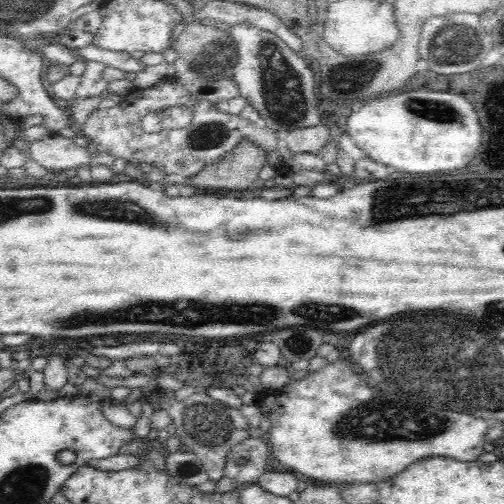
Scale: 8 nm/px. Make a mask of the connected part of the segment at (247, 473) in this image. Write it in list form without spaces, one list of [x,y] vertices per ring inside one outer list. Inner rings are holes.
[[[260,438],[241,440],[224,456],[222,477],[228,478],[237,488],[254,485],[260,476],[270,470],[270,456],[266,442]]]

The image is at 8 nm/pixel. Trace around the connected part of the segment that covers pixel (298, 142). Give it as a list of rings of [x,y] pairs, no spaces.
[[[316,124],[308,128],[287,130],[285,138],[288,150],[294,154],[318,153],[329,141],[329,128],[325,124]]]

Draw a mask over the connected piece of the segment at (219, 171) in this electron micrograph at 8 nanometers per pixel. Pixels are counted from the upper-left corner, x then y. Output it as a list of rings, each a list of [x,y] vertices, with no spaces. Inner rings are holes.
[[[242,138],[230,152],[227,152],[212,164],[206,165],[196,176],[190,177],[188,182],[200,188],[218,188],[218,190],[244,190],[250,188],[252,182],[258,182],[260,170],[267,164],[268,152],[255,142]]]

